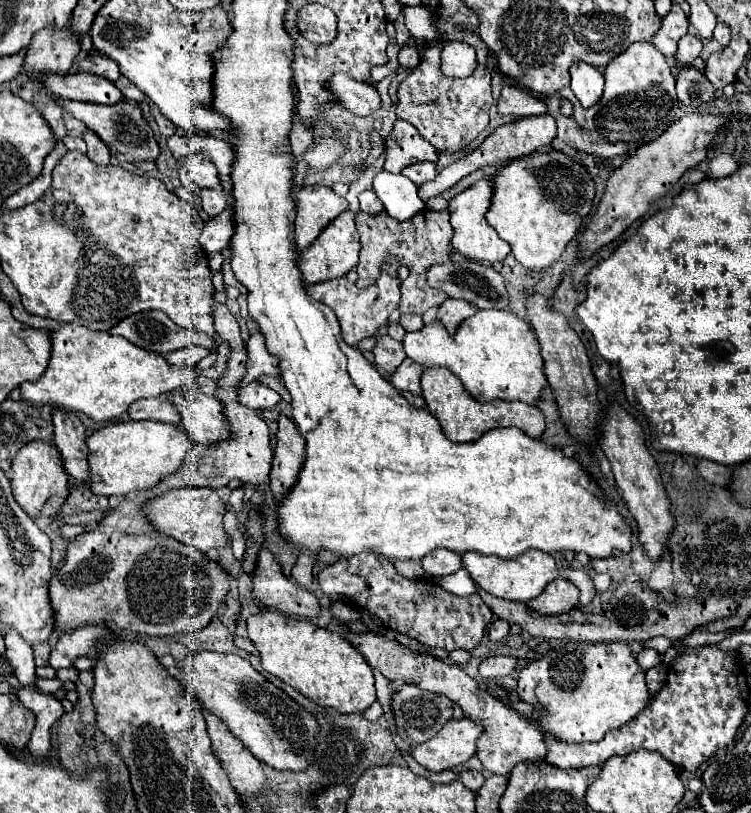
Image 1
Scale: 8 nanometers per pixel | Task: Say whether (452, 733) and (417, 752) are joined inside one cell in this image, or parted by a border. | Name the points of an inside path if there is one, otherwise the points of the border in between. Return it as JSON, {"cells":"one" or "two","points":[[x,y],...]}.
{"cells":"one","points":[[434,757]]}

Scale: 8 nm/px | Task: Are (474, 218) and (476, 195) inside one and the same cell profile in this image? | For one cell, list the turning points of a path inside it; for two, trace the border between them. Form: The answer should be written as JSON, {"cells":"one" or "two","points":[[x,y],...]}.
{"cells":"one","points":[[476,207]]}

